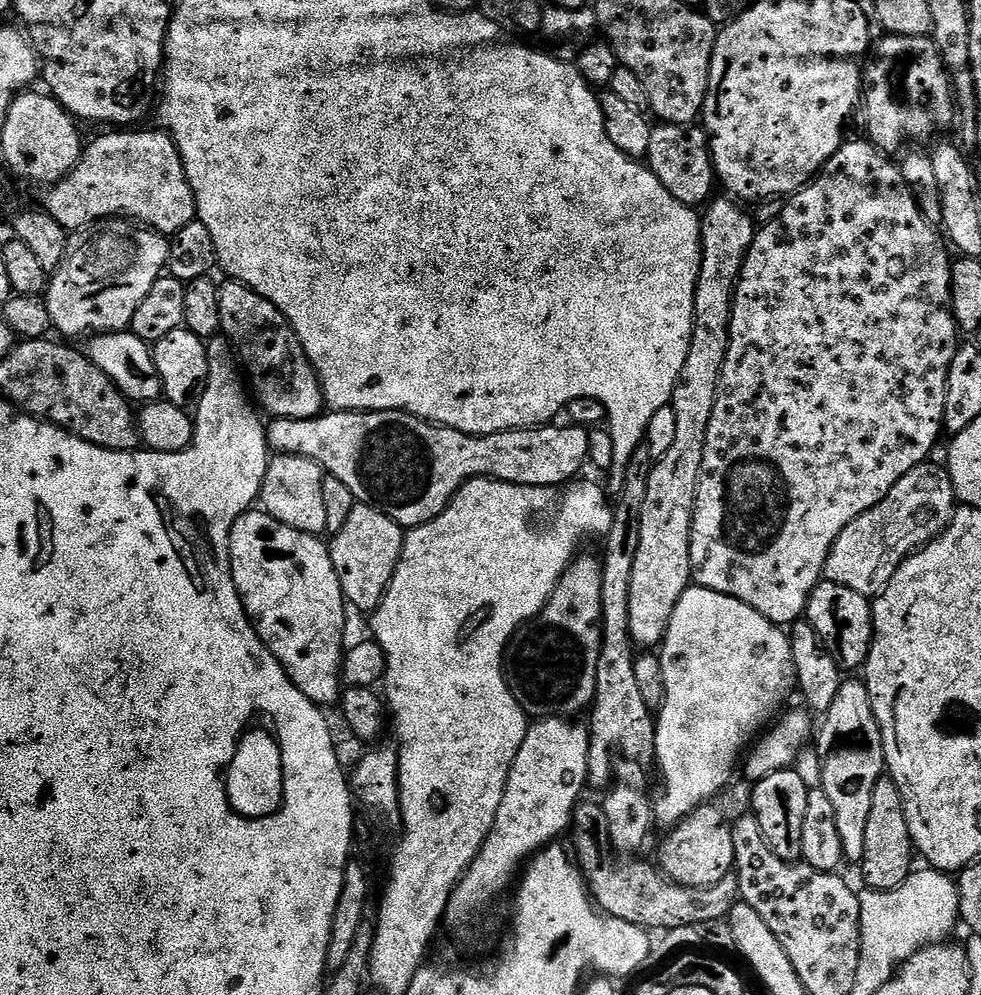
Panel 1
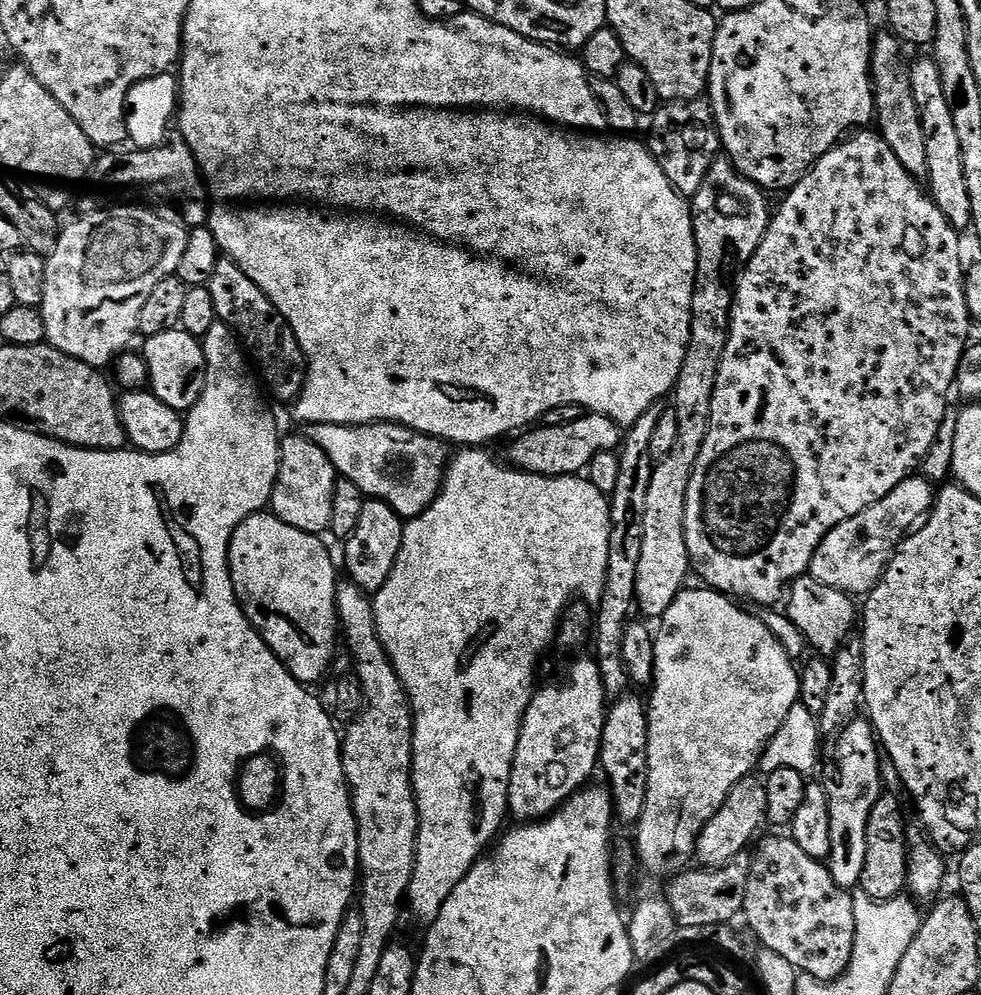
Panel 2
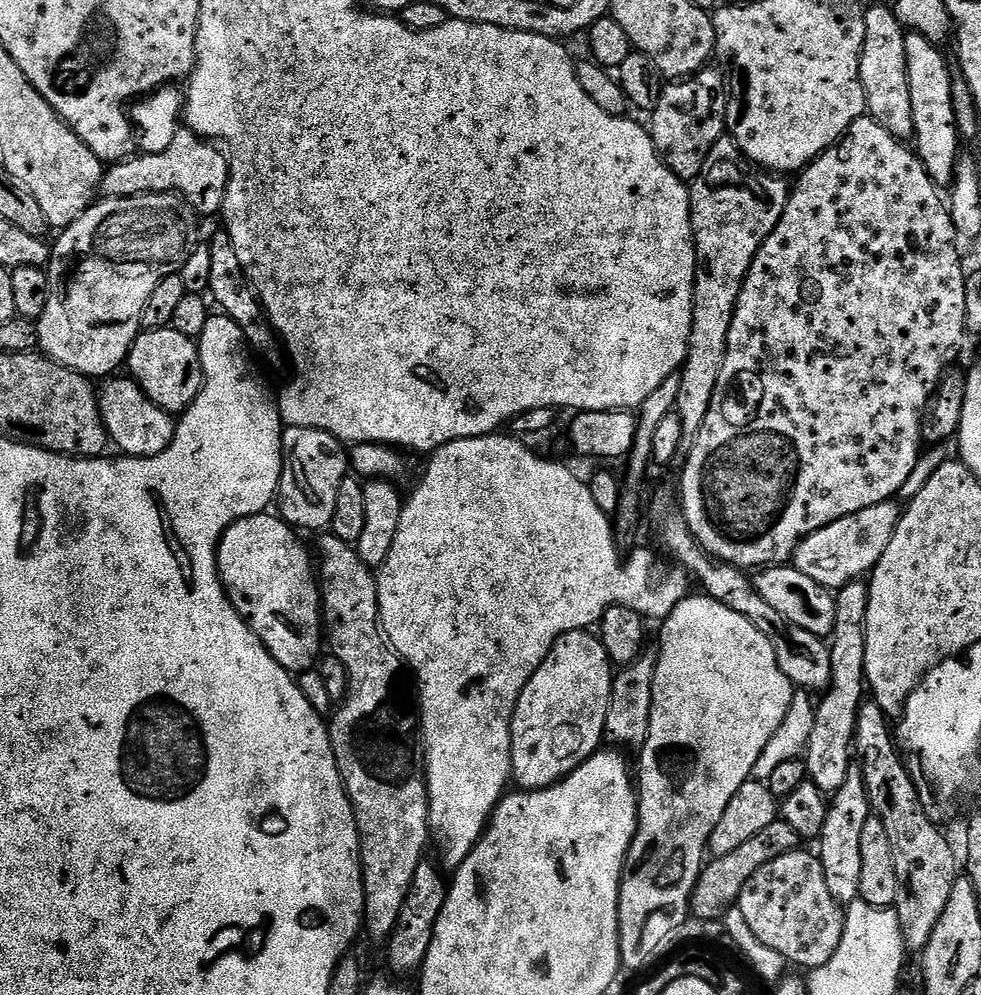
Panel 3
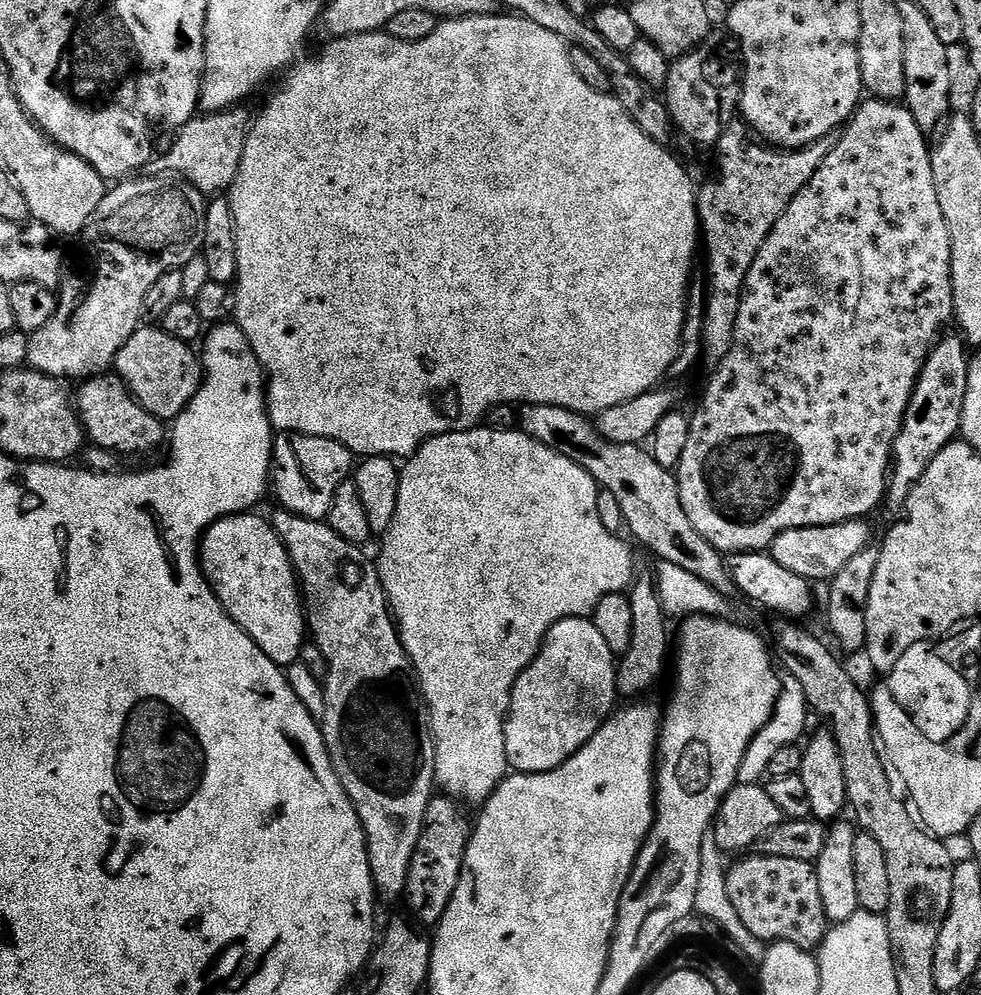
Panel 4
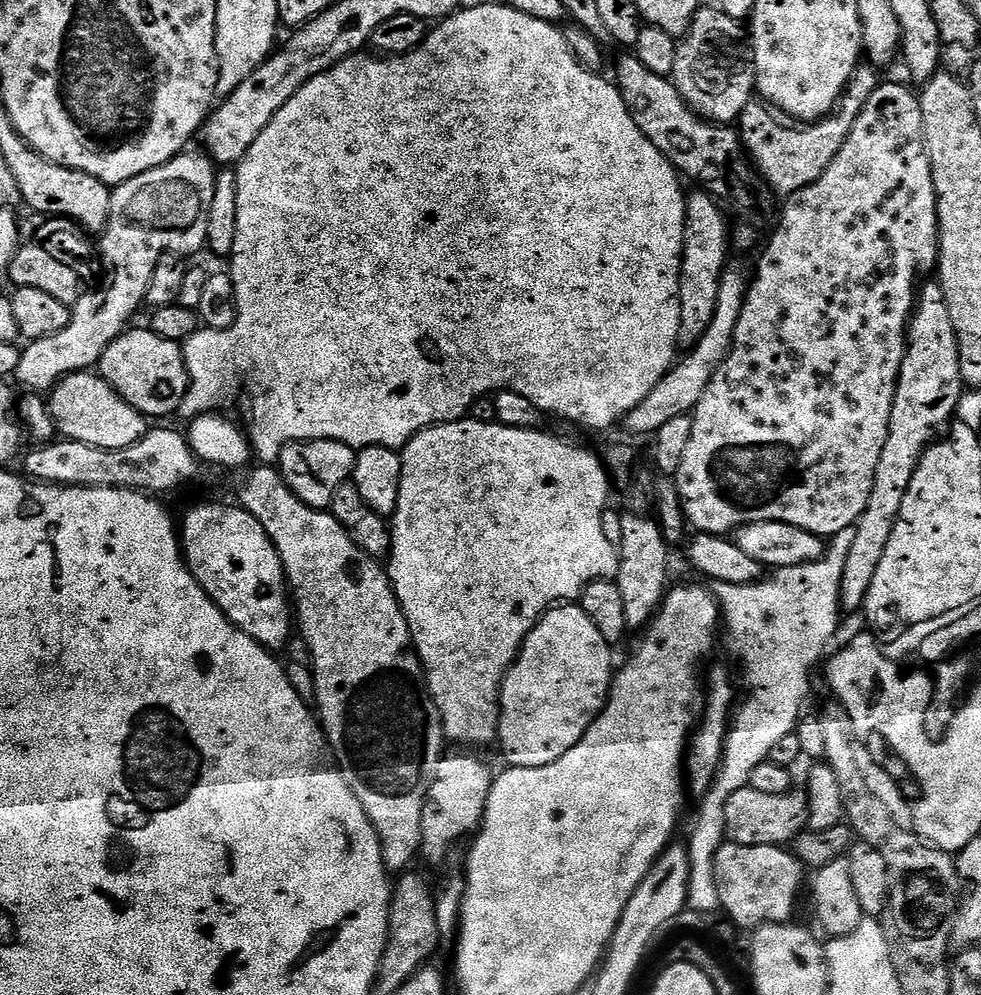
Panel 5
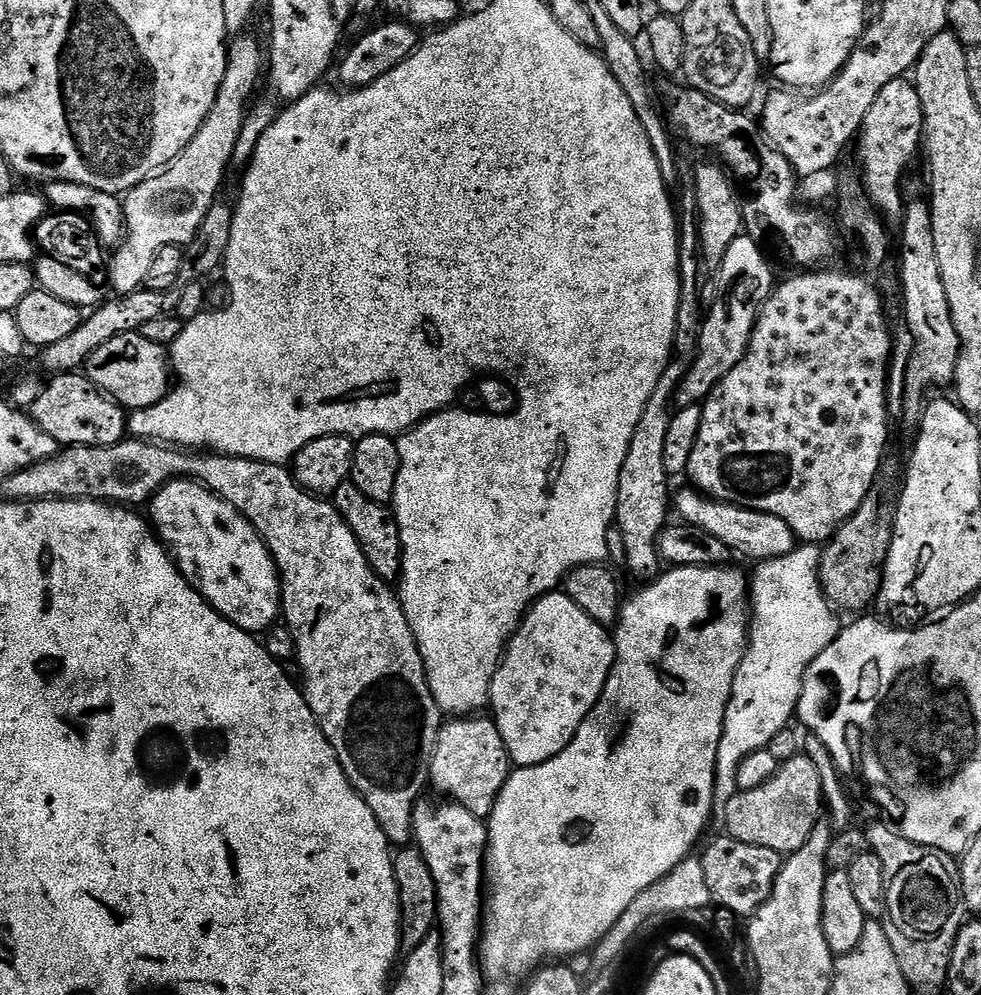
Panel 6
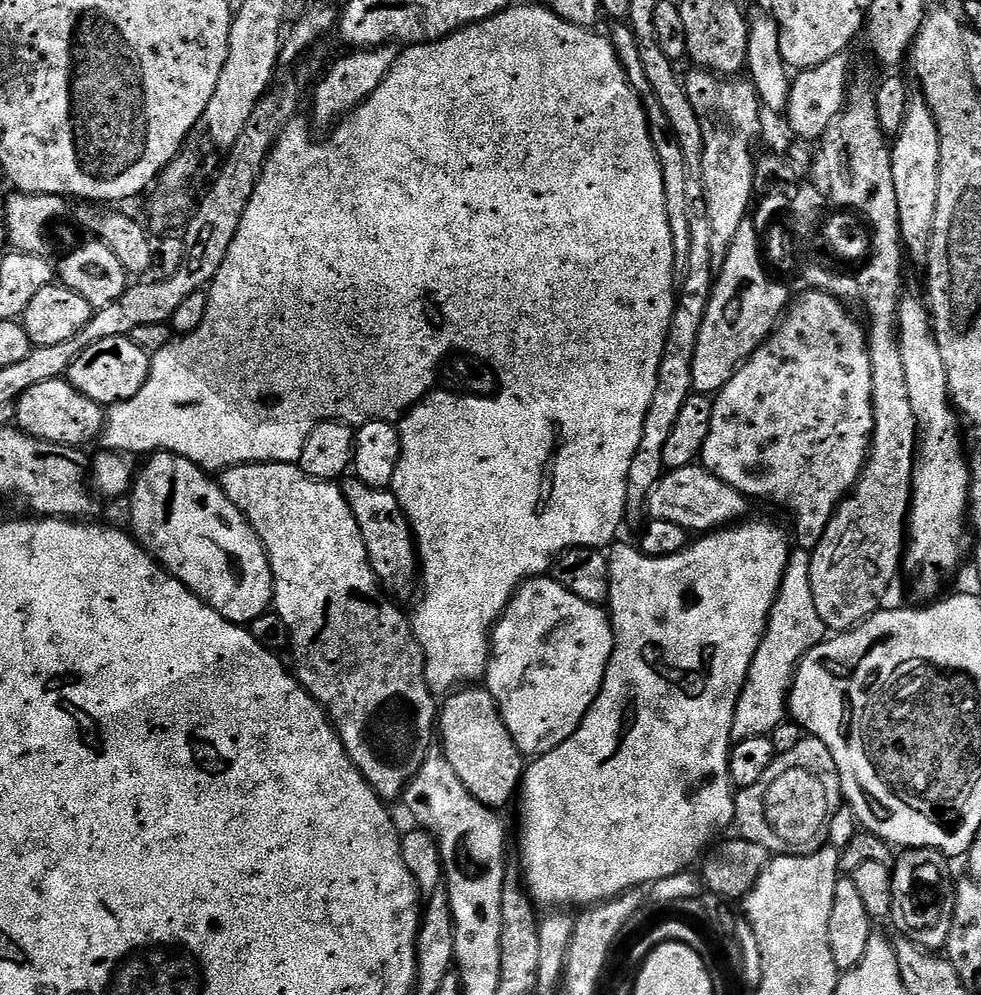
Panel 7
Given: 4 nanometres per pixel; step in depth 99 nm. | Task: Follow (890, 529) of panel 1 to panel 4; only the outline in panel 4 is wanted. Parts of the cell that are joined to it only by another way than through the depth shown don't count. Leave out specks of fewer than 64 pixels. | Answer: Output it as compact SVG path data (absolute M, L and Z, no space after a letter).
M863 519L847 520L841 524L830 526L810 526L809 528L795 528L786 530L772 543L770 554L778 562L778 566L786 566L793 574L798 574L803 580L830 582L850 562L850 558L862 554L864 548L869 547L872 532L867 528Z

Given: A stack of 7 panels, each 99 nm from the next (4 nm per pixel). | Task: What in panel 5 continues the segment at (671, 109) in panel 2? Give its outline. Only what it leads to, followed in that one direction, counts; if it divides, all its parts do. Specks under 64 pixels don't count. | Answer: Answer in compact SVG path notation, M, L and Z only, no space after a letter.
M715 6L701 7L694 18L692 29L687 36L677 43L678 58L670 77L672 85L682 94L682 98L698 115L714 124L731 125L739 121L742 110L754 99L756 92L756 65L752 63L749 48L749 33L741 21L730 18L724 11Z

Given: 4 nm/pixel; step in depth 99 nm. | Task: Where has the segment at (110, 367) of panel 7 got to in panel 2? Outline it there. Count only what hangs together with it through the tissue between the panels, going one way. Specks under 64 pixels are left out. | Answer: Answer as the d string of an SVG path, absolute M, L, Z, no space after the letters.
M180 328L166 334L154 334L143 341L142 355L148 367L148 388L166 406L186 414L202 398L206 382L206 358L203 343Z

